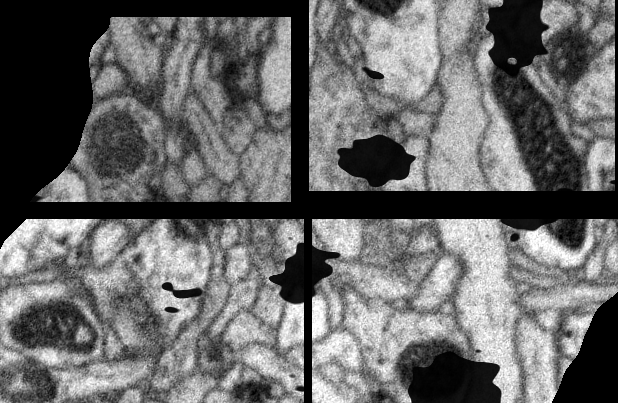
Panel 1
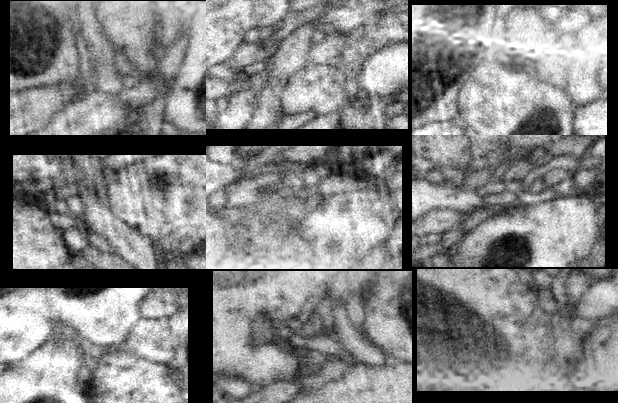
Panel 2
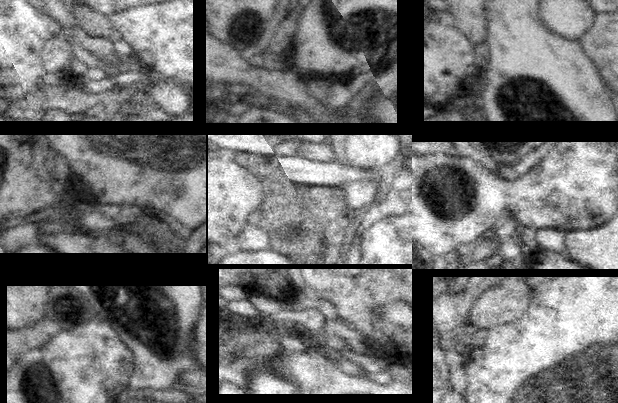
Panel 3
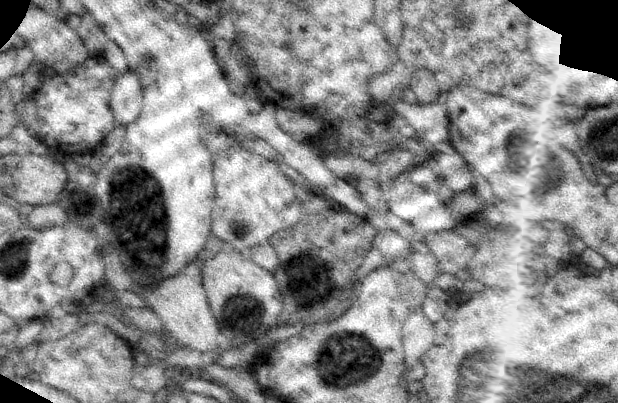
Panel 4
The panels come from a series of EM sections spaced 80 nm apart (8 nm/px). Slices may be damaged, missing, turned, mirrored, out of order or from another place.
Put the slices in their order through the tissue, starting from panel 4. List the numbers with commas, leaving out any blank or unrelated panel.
4, 3, 2, 1

